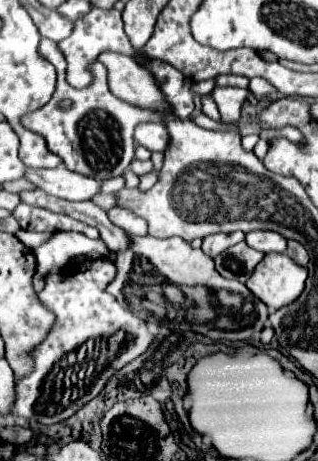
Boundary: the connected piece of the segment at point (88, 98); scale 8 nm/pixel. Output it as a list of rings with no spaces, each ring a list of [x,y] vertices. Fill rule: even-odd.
[[[42,39],[38,53],[48,59],[58,73],[56,91],[42,109],[24,115],[22,125],[38,135],[44,137],[48,149],[64,159],[64,165],[70,171],[82,173],[86,177],[94,179],[112,179],[124,173],[124,169],[132,163],[136,143],[134,143],[134,129],[140,123],[164,123],[164,113],[142,109],[138,105],[132,105],[128,101],[118,99],[110,93],[108,81],[106,81],[106,67],[100,61],[94,61],[90,65],[92,83],[86,89],[76,89],[66,81],[66,59],[58,51],[56,43],[50,39]],[[64,99],[70,99],[68,109],[60,109],[60,103]]]

